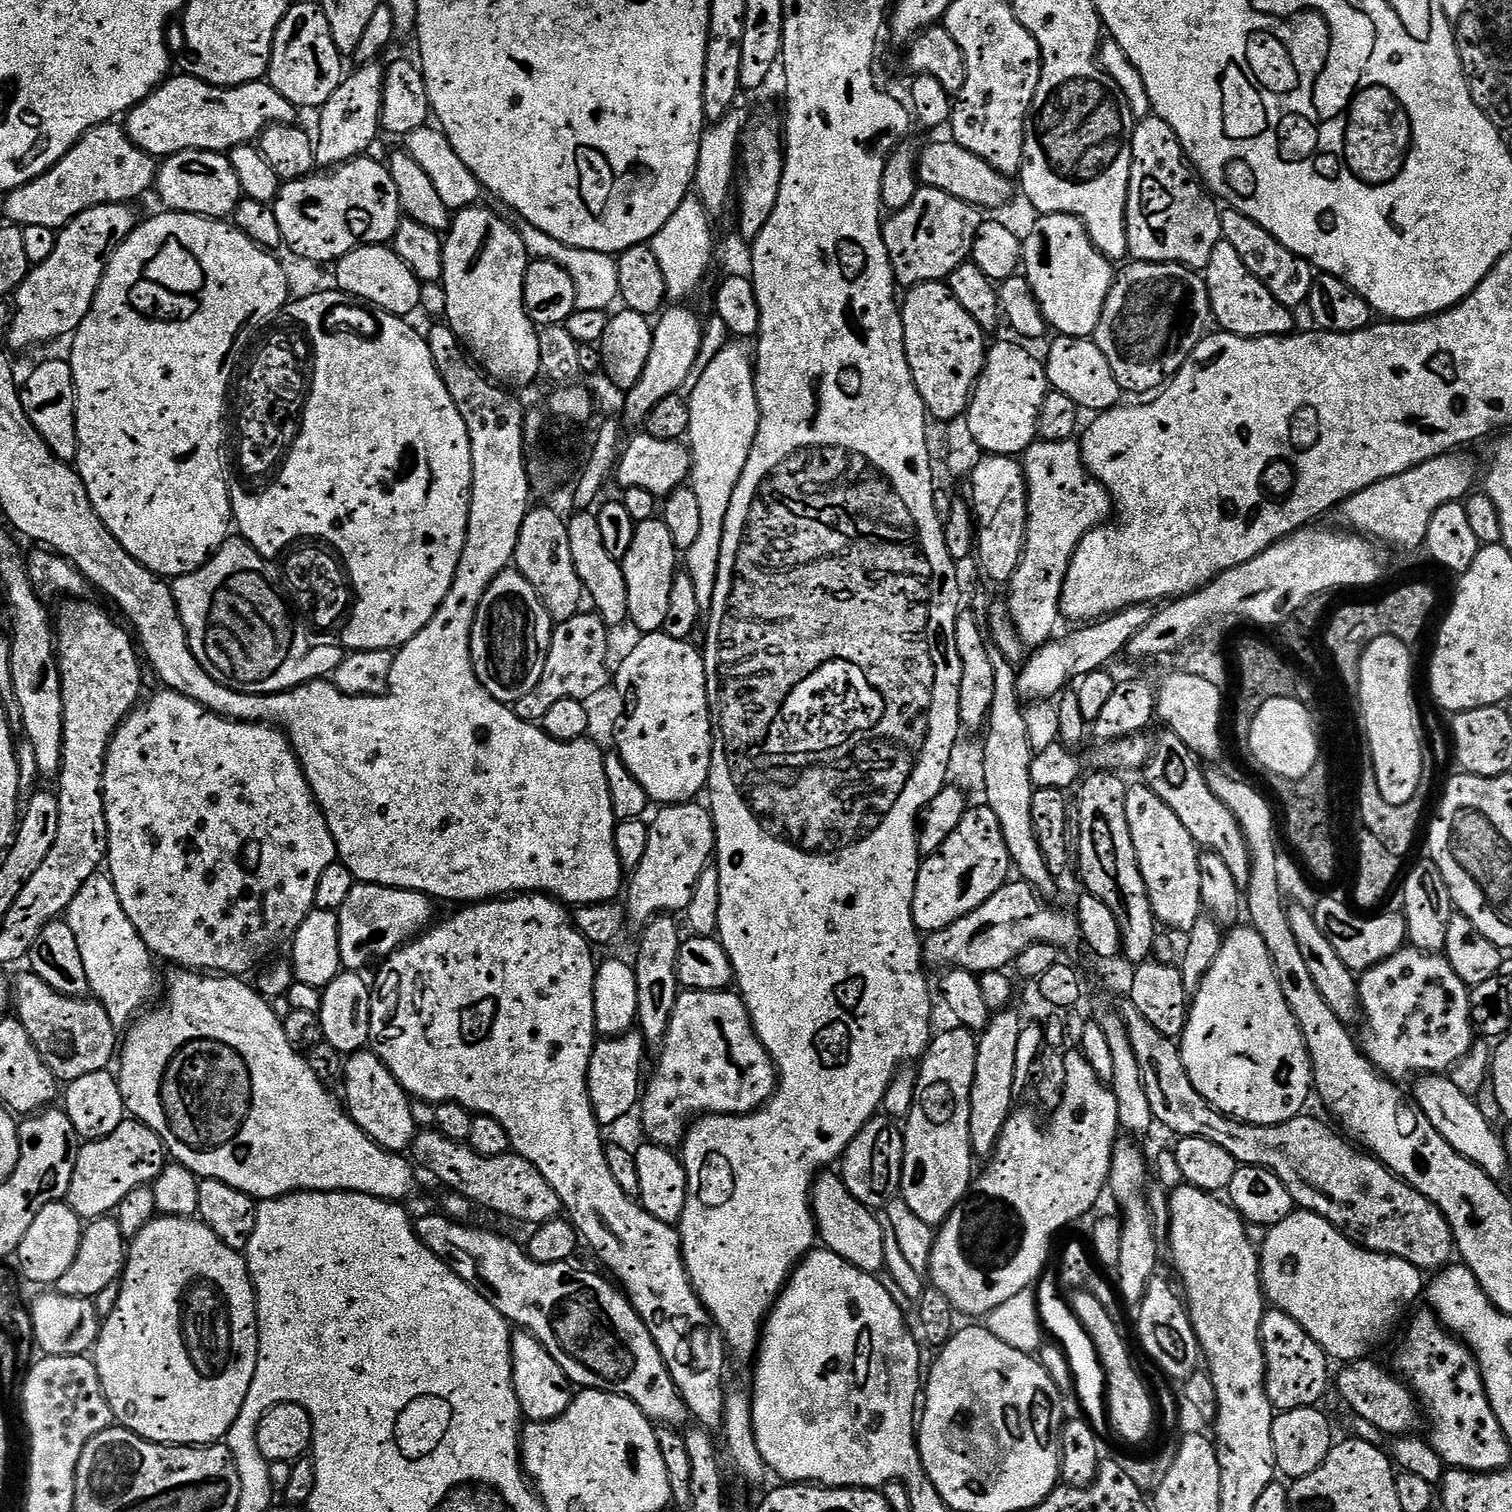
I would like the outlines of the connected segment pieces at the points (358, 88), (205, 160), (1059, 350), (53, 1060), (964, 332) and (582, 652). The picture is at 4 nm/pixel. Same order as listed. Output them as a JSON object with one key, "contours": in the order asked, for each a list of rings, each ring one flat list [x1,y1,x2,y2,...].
{"contours":[[[379,63,359,65,357,72,349,71,343,82,330,94,330,98,318,110,320,125,314,128,314,143,316,146,316,167,320,170,331,170,347,164,349,160,363,157,364,152,376,140,376,135,381,135,380,111,382,110,382,86,384,85,384,71]],[[186,150,167,157,159,165,156,173,154,192,155,195,160,195,160,200,164,203,161,205,167,211,185,212,195,216,209,216,211,220,224,220,231,217,242,199,238,174,234,174,231,159,218,152,199,152,198,150]],[[1057,335,1055,339,1044,360,1051,391,1066,394,1085,413,1099,414,1117,407,1122,400,1118,378,1114,378,1114,370,1110,370,1110,362,1106,362,1106,354,1098,350,1095,339,1061,335]],[[31,970,15,977,14,1012,57,1081,67,1082,82,1078,82,1074,105,1071,117,1055,118,1030,95,998,63,996]],[[926,282,915,284,903,293,900,304,900,317,904,331,904,345,906,346,906,362,910,362,910,374,914,378,914,386,924,403,924,411,933,421,956,420,965,415,968,402,972,398,978,378,984,369,986,330,966,310,962,310,958,298,954,298,952,291,944,282]],[[588,610,555,625,542,678,538,678,538,686,534,686,534,690,530,690,526,698,516,703,514,706,516,716,522,718,522,722,536,726,543,721,546,710,550,710,550,706,555,706,557,702,563,700,588,702,591,701,591,696,598,695,607,684,609,687,608,632,609,625]]]}

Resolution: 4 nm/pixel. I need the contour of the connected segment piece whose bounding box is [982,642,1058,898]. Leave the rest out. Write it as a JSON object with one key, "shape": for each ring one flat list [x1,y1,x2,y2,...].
{"shape":[[991,642,987,646,990,666,994,669,994,702,986,721,986,738,982,740,984,752,985,792,982,795,985,805,998,817,1002,836,1006,841,1009,861,1019,870,1019,877,1026,880,1041,897,1052,898,1056,892,1057,879,1049,872,1037,835,1034,834,1031,803,1035,792,1030,778,1029,767,1034,755,1029,742,1023,705,1017,694,1015,665,1010,662]]}

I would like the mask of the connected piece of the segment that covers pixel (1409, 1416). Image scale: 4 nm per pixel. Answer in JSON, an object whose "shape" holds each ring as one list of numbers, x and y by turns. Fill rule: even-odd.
{"shape":[[1365,1358,1363,1360,1353,1360,1345,1363,1344,1368,1340,1373,1335,1373,1334,1376,1334,1388,1340,1391,1342,1399,1348,1403,1348,1408,1356,1416,1361,1416,1368,1424,1373,1424,1380,1432,1385,1432,1388,1438,1395,1438,1402,1436,1413,1431,1412,1428,1416,1424,1416,1408,1418,1412,1418,1401,1415,1396,1412,1395,1411,1388,1400,1379,1399,1376,1393,1374,1387,1367,1384,1368,1380,1364,1375,1364,1372,1358]]}

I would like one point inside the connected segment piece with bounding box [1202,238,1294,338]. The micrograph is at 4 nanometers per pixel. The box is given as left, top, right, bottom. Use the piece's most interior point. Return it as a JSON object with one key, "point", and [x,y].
{"point":[1243,307]}

